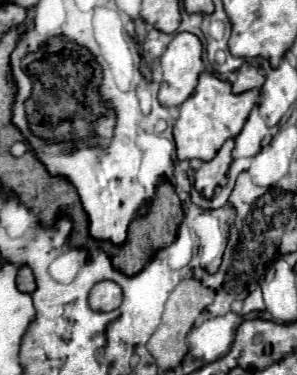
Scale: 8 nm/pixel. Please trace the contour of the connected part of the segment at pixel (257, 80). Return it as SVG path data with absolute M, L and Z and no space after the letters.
M242 64L238 70L238 78L232 84L232 90L236 94L240 94L240 92L246 92L252 88L260 88L262 84L264 84L264 74L258 68L254 68L252 64Z

